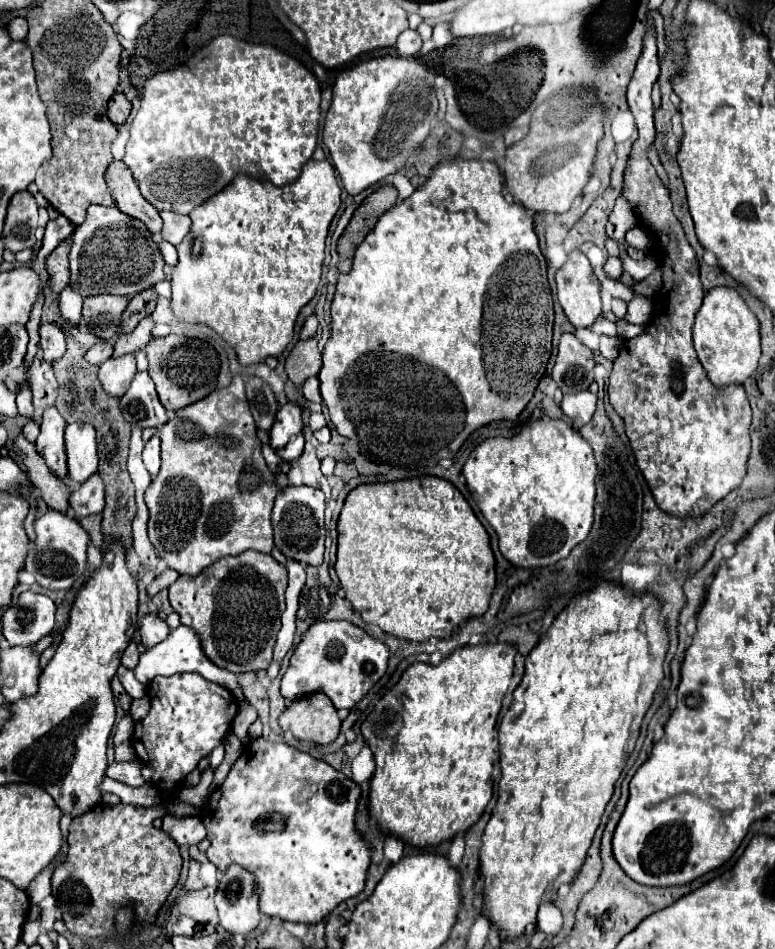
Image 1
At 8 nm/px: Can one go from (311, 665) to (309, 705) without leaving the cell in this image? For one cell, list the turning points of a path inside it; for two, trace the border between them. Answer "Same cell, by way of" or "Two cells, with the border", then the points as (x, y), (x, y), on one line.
Two cells, with the border (288, 702), (297, 700), (298, 698), (304, 697), (305, 695), (310, 695), (322, 691), (332, 701), (332, 704), (334, 704), (337, 710)

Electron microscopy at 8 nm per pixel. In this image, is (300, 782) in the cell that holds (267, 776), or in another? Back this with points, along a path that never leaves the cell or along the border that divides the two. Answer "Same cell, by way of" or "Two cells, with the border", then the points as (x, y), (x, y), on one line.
Same cell, by way of (283, 784)

